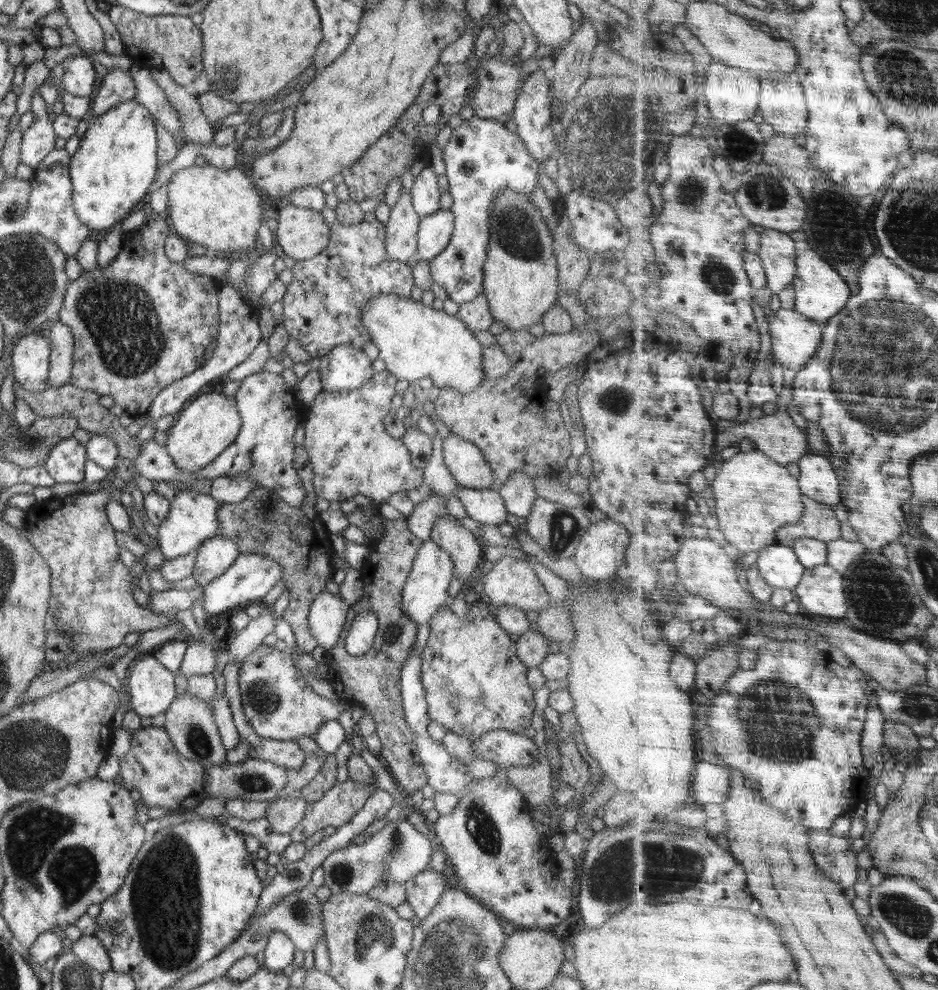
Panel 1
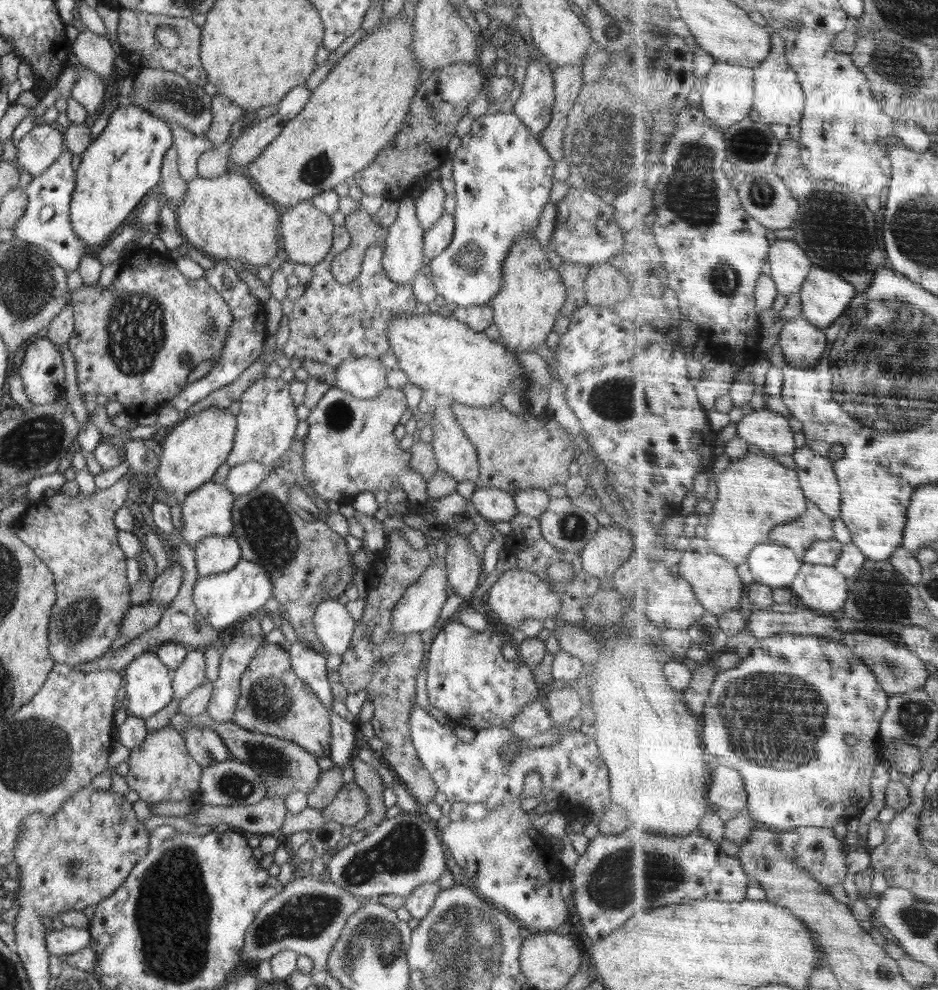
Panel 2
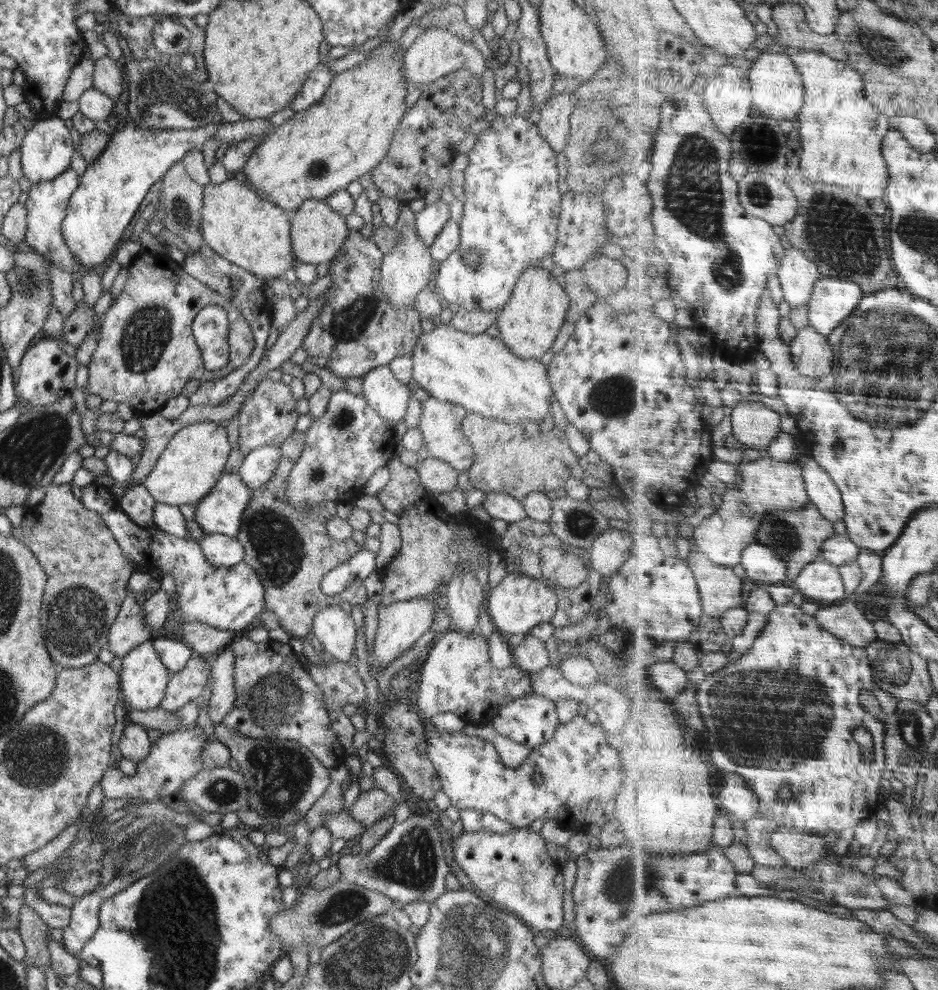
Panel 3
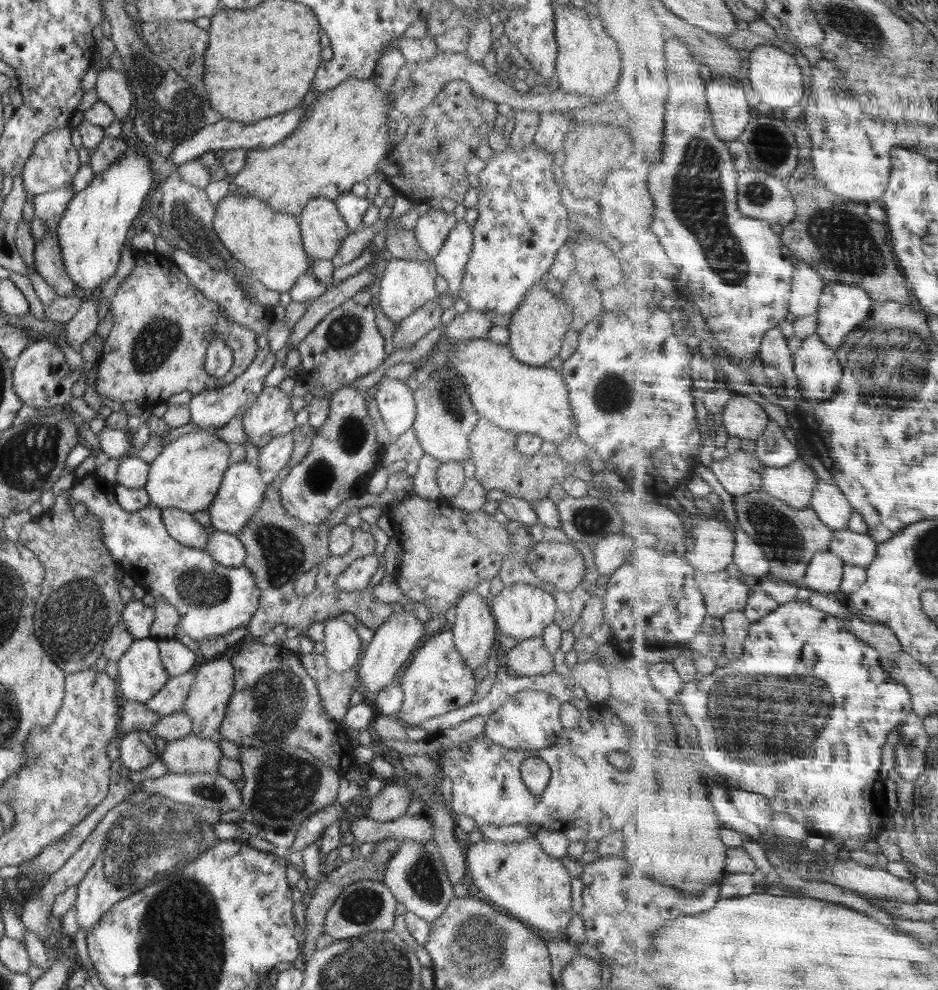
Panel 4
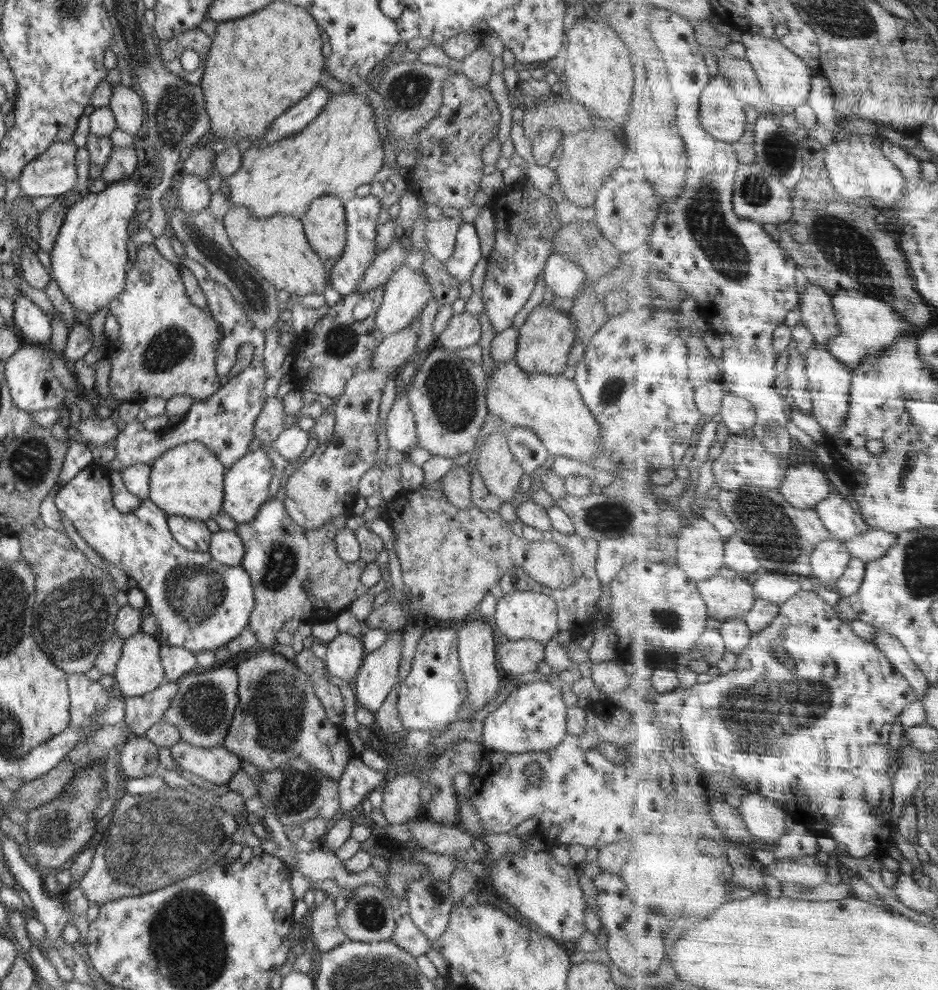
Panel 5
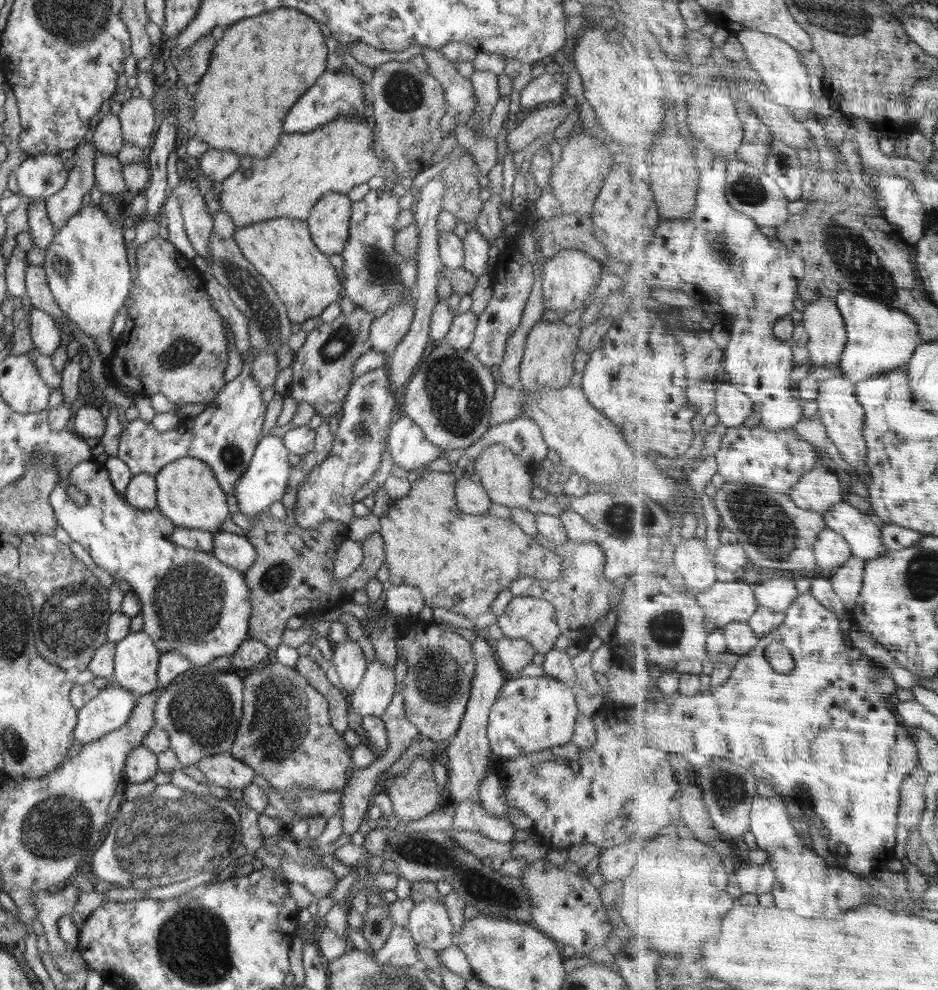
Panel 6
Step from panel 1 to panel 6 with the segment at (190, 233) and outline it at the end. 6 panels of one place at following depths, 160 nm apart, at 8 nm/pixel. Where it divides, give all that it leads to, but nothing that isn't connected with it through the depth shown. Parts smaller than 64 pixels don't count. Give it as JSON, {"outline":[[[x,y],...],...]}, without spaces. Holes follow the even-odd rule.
{"outline":[[[285,217],[264,220],[250,226],[236,228],[233,239],[244,258],[251,262],[252,266],[273,286],[278,298],[287,306],[290,320],[296,323],[301,324],[308,318],[320,316],[324,308],[332,302],[338,302],[344,294],[340,274],[330,263],[328,255],[320,252],[314,244],[306,221]]]}

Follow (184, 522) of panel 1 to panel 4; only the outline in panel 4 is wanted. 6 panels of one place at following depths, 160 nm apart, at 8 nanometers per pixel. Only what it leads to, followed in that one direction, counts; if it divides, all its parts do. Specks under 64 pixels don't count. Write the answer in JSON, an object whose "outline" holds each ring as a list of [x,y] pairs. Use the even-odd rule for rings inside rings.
{"outline":[[[245,461],[228,466],[216,498],[212,500],[207,510],[211,526],[214,526],[217,531],[238,534],[246,526],[248,520],[254,516],[254,513],[260,509],[266,486],[256,463],[250,464]]]}

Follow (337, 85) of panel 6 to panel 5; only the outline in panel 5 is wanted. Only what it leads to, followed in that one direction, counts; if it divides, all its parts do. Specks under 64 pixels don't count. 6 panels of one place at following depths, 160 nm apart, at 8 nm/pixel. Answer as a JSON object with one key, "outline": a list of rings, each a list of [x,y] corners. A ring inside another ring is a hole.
{"outline":[[[322,86],[314,88],[304,100],[300,100],[296,106],[292,106],[290,110],[286,110],[282,116],[278,116],[272,126],[264,133],[264,140],[260,140],[258,144],[268,145],[276,140],[282,140],[286,136],[290,136],[300,132],[306,128],[308,124],[316,118],[316,115],[323,110],[328,99],[331,99],[333,93],[328,92]]]}

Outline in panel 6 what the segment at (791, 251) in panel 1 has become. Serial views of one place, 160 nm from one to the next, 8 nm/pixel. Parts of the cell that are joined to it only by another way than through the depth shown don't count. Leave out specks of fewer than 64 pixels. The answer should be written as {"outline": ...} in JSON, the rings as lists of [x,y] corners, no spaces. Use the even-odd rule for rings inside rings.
{"outline":[[[816,299],[806,304],[803,324],[811,339],[807,348],[813,362],[820,367],[842,364],[849,334],[847,320],[835,299]]]}

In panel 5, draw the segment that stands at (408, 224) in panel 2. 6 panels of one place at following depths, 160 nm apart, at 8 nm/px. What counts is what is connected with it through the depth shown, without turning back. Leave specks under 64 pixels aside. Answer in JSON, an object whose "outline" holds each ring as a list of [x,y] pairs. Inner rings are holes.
{"outline":[[[412,267],[397,268],[384,284],[383,302],[375,312],[375,325],[382,338],[403,331],[421,314],[433,292],[427,280]]]}

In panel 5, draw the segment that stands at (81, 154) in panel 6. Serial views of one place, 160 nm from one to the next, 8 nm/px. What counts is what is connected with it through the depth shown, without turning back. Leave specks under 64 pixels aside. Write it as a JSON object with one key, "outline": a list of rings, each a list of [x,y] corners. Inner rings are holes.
{"outline":[[[63,195],[56,196],[56,200],[46,209],[40,212],[39,228],[40,238],[37,240],[40,250],[51,254],[54,243],[56,242],[58,233],[68,207],[62,205]]]}

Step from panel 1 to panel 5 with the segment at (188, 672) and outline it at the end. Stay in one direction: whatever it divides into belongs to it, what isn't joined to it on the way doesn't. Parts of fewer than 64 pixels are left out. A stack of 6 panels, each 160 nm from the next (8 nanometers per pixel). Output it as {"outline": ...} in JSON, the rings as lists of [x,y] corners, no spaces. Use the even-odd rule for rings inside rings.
{"outline":[[[164,681],[147,695],[125,697],[125,720],[129,728],[127,740],[144,737],[148,728],[162,721],[177,692],[176,682]]]}

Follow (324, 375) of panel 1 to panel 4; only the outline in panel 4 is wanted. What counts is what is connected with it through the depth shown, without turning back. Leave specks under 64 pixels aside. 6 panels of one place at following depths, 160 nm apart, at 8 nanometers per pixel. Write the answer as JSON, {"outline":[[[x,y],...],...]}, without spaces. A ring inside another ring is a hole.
{"outline":[[[383,375],[378,383],[375,400],[393,440],[413,428],[416,403],[413,390],[404,381]]]}

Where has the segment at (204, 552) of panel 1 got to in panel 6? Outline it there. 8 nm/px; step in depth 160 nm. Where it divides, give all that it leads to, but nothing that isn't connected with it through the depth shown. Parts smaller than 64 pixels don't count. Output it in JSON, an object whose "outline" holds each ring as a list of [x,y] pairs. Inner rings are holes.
{"outline":[[[220,531],[213,534],[212,555],[221,564],[244,574],[256,564],[256,551],[246,536]]]}

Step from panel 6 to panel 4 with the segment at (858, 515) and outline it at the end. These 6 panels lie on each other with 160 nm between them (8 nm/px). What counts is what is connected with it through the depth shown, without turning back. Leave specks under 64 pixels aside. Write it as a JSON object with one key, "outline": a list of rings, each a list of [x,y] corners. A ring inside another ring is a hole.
{"outline":[[[821,480],[811,504],[820,518],[835,530],[848,529],[855,507],[838,486]]]}

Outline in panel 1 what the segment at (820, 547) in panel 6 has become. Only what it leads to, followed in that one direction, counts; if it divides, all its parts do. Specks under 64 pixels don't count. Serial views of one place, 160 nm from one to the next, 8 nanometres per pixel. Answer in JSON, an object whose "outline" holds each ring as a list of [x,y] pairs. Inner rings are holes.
{"outline":[[[830,564],[807,568],[795,592],[807,615],[824,619],[848,614],[844,574]]]}

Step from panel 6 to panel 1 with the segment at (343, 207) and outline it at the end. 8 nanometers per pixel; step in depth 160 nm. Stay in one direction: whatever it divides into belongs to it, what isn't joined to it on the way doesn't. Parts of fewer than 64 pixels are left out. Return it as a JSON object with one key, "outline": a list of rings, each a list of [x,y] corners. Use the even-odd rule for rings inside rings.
{"outline":[[[292,204],[283,207],[279,211],[279,218],[273,223],[273,231],[276,234],[277,246],[294,260],[308,260],[320,254],[330,242],[330,227],[323,220],[320,211],[310,208],[302,208]]]}

